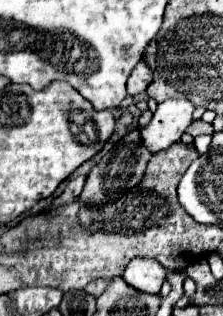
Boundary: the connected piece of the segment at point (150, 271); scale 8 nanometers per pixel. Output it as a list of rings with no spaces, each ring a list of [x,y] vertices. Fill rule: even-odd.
[[[132,260],[130,266],[124,270],[122,278],[134,286],[136,290],[148,292],[148,294],[158,294],[164,280],[166,280],[166,268],[160,266],[158,262],[152,260]]]

